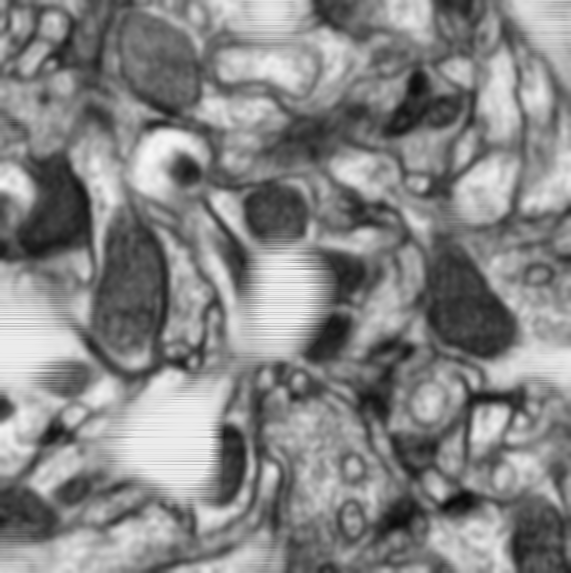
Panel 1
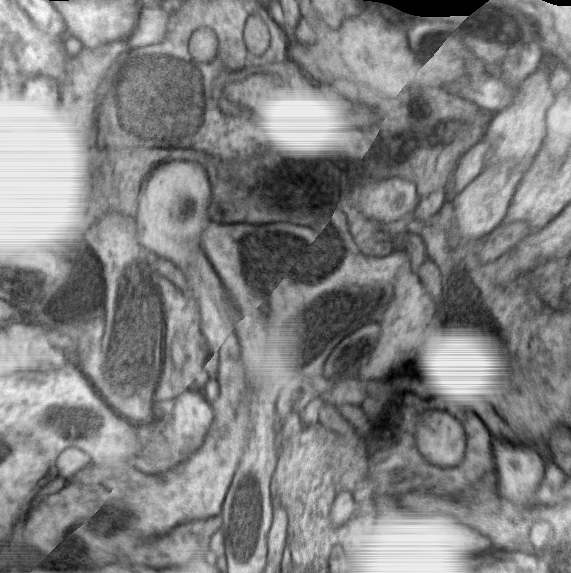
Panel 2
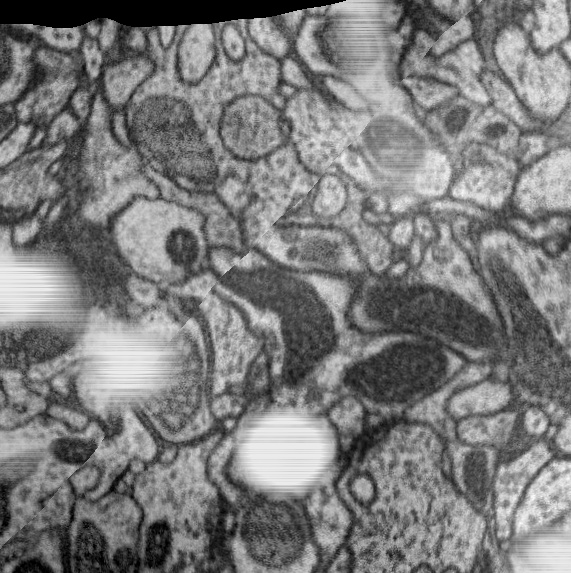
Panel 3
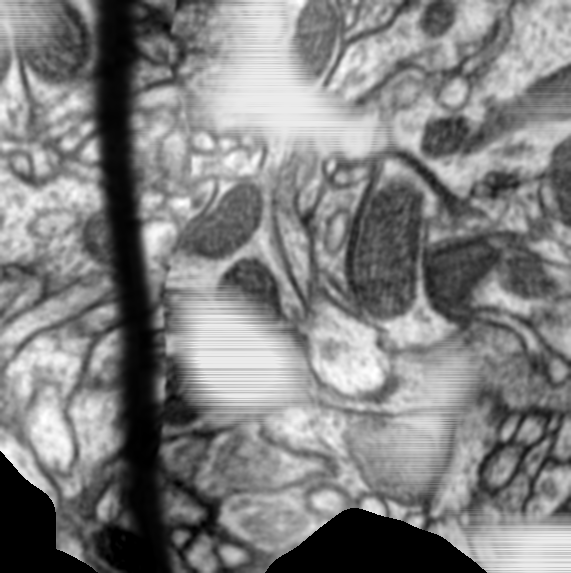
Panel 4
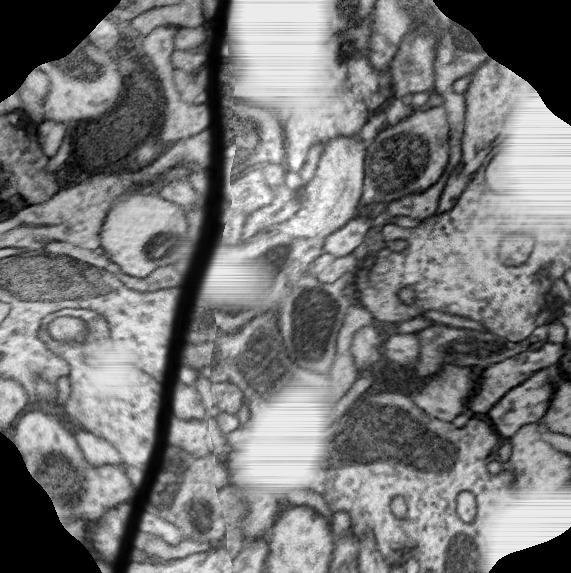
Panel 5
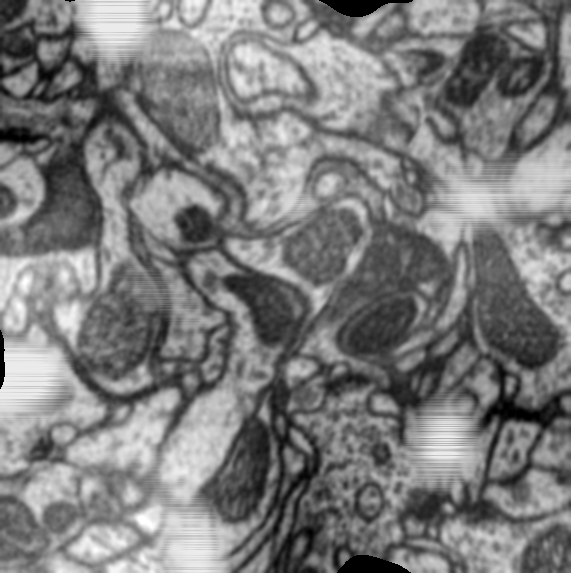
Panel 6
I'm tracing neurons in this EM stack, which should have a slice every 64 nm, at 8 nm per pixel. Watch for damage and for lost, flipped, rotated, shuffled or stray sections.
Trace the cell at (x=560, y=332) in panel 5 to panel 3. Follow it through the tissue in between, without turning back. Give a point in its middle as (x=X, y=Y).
(x=551, y=495)

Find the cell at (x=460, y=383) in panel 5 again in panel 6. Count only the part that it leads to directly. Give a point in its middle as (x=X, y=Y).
(x=485, y=379)

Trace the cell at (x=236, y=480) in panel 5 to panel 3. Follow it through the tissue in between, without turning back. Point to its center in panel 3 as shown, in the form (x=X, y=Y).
(x=461, y=226)

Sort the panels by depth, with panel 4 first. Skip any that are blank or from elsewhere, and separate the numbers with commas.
4, 2, 1, 6, 5, 3

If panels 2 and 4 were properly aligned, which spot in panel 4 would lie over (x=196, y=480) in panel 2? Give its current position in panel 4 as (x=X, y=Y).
(x=367, y=70)

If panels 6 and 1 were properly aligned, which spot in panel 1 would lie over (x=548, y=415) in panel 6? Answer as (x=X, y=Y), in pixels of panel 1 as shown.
(x=517, y=399)

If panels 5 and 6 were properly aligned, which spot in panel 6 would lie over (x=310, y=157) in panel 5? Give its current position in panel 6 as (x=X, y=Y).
(x=171, y=416)

